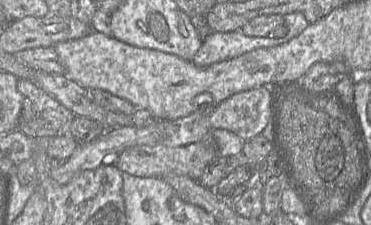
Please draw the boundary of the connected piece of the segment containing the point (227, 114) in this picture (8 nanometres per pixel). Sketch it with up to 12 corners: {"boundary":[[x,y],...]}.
{"boundary":[[264,86],[236,93],[209,112],[213,129],[244,141],[272,123]]}

